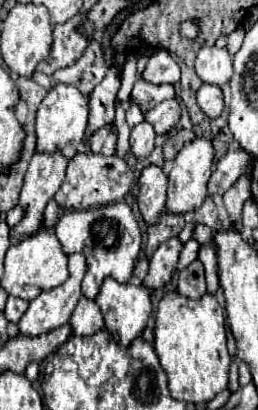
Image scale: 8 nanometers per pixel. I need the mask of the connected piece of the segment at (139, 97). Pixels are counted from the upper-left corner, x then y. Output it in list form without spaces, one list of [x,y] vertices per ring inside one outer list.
[[[138,80],[132,88],[132,94],[130,94],[130,102],[138,104],[140,110],[146,114],[148,110],[152,110],[156,104],[160,104],[162,100],[174,96],[174,86],[172,84],[150,84],[146,80]]]

